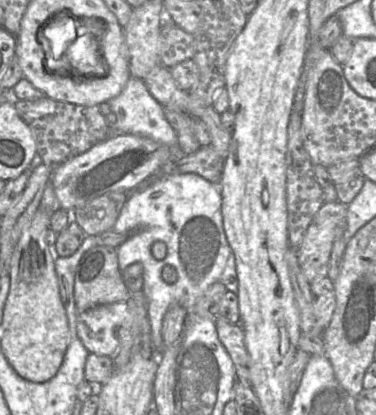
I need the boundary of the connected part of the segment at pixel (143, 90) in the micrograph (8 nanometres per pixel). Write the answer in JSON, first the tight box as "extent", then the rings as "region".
{"extent":[107,75,179,148],"region":[[[130,75],[120,94],[108,100],[107,103],[116,116],[116,123],[110,126],[110,135],[137,134],[170,148],[179,147],[177,132],[166,120],[164,107],[150,94],[143,79]]]}

